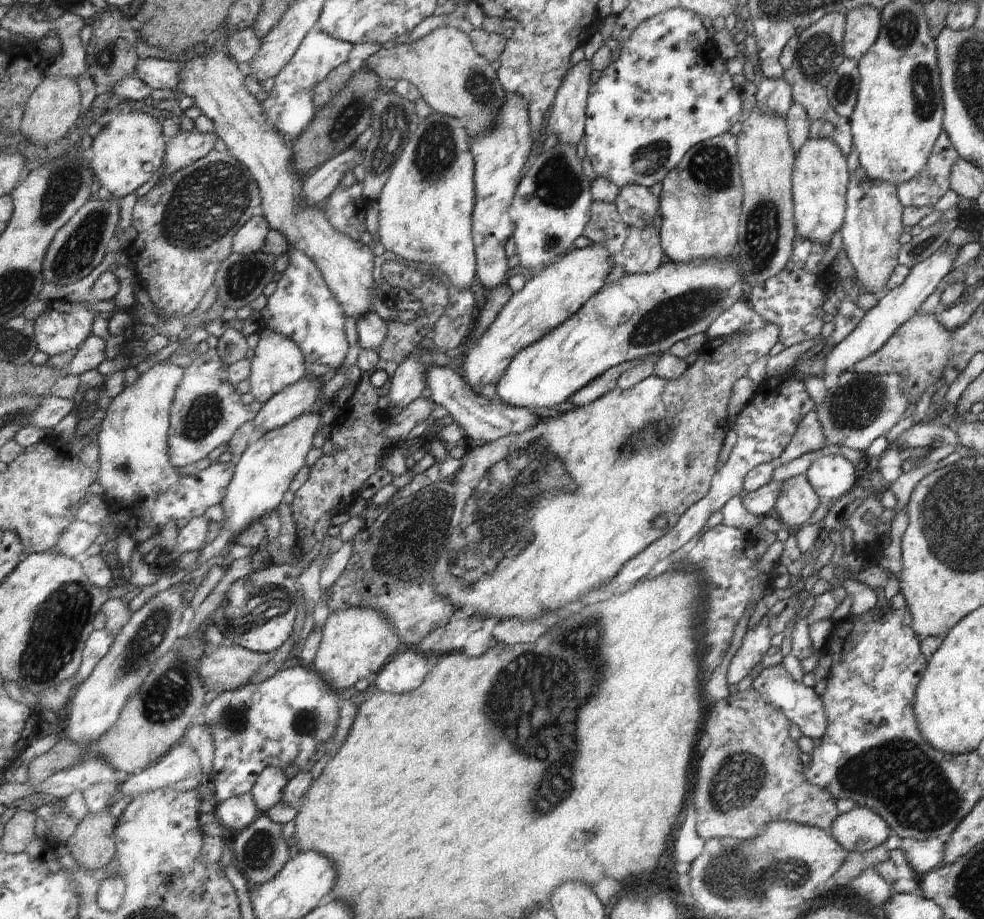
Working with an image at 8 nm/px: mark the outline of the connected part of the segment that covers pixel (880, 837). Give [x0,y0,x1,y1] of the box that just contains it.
[826,807,891,852]

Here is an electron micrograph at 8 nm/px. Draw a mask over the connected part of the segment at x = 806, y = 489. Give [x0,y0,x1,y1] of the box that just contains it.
[773,475,821,528]

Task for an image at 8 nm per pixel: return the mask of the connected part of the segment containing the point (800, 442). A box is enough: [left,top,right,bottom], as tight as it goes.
[778,412,825,465]

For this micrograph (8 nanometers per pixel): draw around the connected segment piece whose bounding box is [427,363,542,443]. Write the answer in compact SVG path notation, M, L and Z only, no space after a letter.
M433 363L427 368L427 386L432 391L431 400L441 405L449 412L449 417L458 423L464 430L465 437L472 440L485 440L487 443L500 440L511 434L523 434L531 426L539 424L541 419L536 414L531 414L527 408L507 406L496 394L491 400L481 396L467 384L464 377L456 374L448 367L441 367Z

